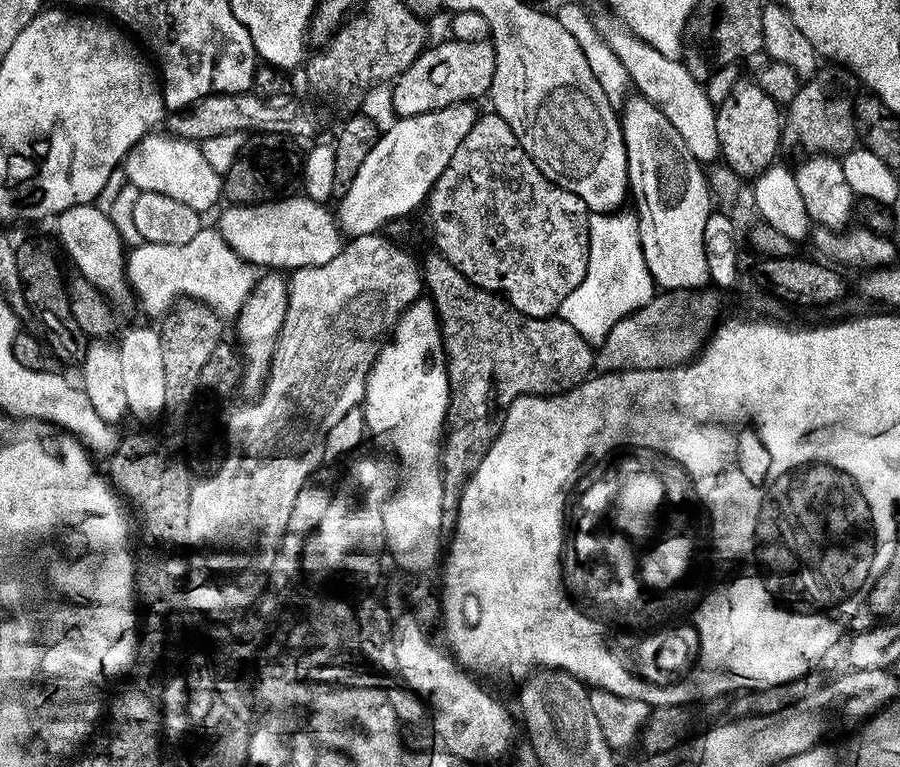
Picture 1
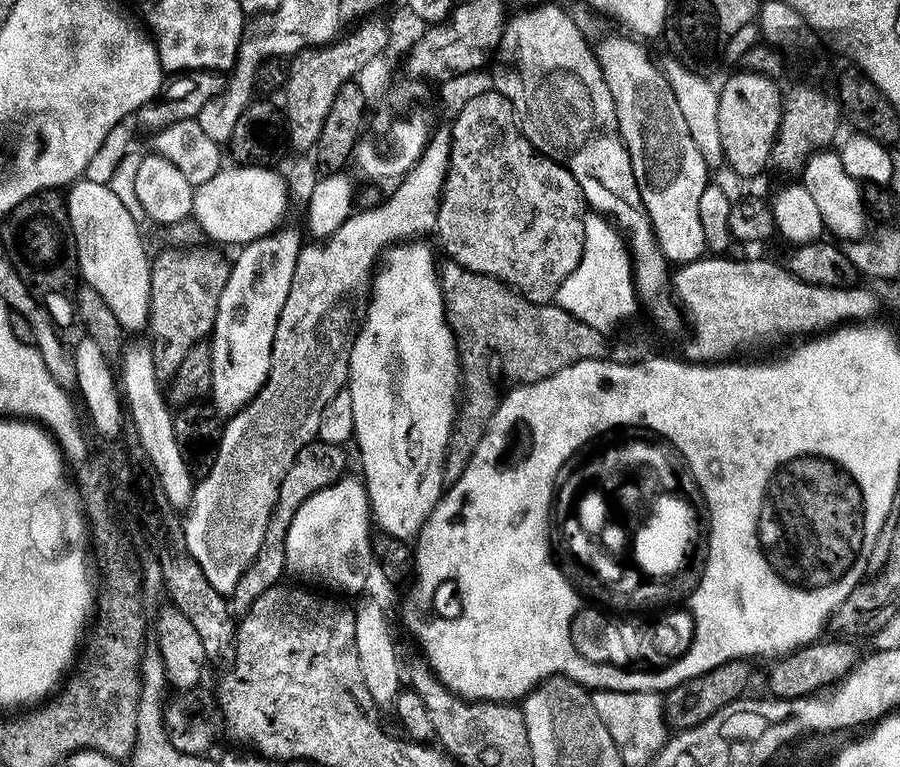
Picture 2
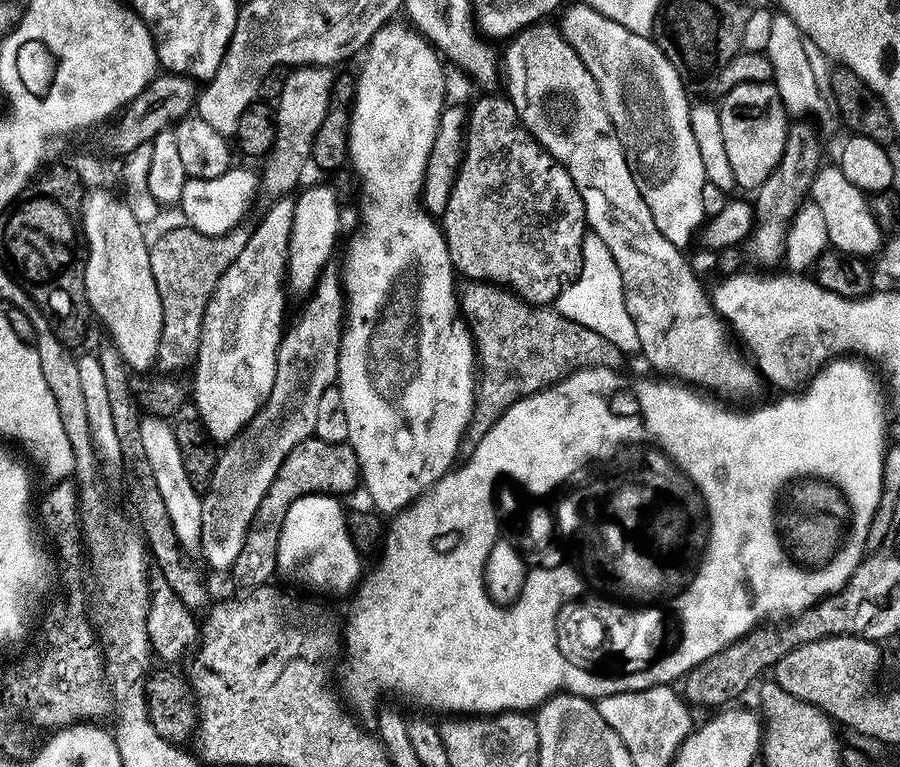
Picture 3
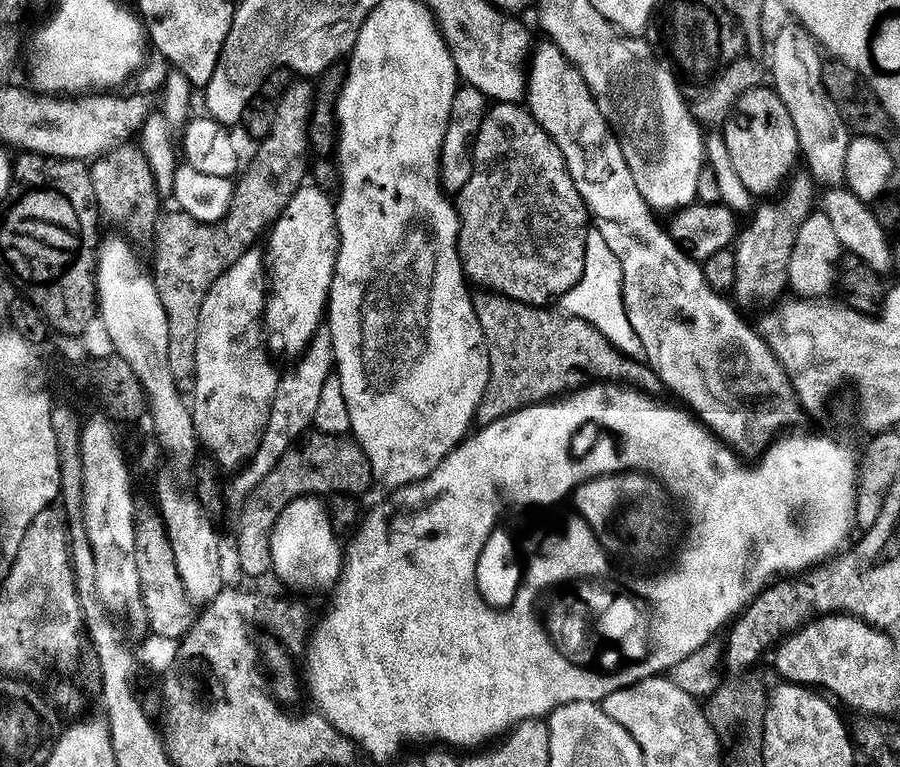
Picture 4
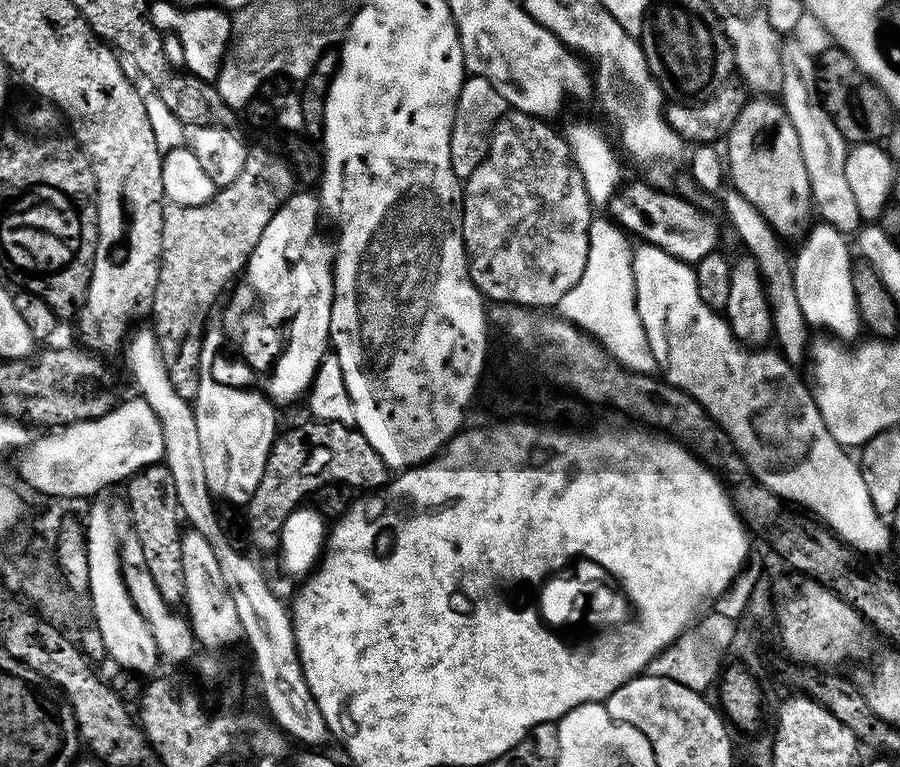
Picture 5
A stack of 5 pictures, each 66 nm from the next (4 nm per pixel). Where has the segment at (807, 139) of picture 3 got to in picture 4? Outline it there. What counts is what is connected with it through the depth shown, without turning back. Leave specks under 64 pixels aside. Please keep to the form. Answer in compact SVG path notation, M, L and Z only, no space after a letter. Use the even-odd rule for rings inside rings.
M796 170L784 181L774 198L765 199L755 205L750 216L752 221L738 232L732 248L736 267L734 300L737 305L768 303L771 305L785 295L783 292L788 288L790 250L794 250L794 238L798 238L798 226L802 226L802 222L814 211L815 204L812 203L815 200L817 203L818 200L816 191L818 185L807 171Z

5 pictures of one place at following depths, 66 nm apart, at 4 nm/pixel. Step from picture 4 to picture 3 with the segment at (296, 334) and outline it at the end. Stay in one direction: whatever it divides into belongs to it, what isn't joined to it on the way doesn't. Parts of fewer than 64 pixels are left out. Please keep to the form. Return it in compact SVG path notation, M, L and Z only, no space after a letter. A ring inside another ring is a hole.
M308 188L296 196L294 218L288 243L286 284L289 289L308 294L320 280L332 251L336 248L336 235L340 232L340 204L335 188ZM340 203L340 204L339 204ZM312 288L312 289L311 289Z

